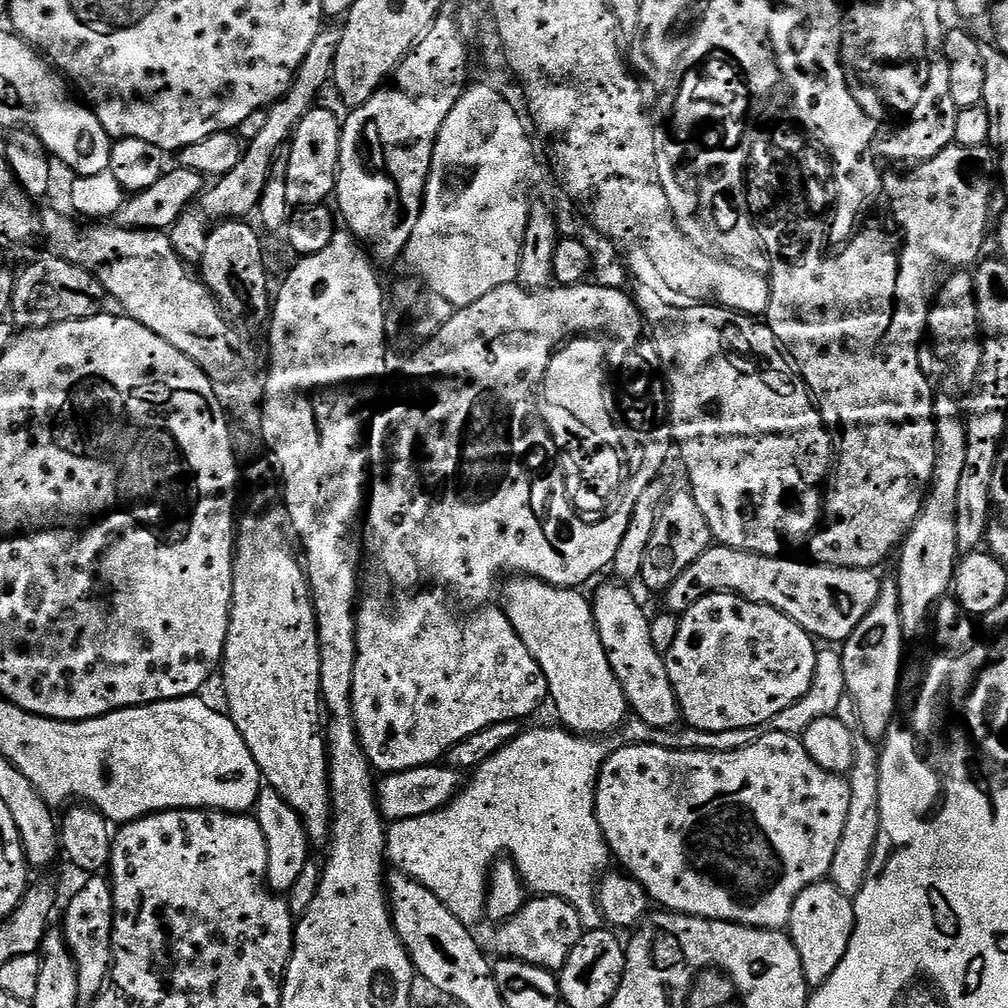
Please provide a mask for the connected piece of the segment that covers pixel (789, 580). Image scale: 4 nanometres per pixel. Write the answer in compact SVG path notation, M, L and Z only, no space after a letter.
M713 543L712 547L702 554L698 554L698 558L694 558L694 562L690 562L690 566L686 566L686 570L682 570L682 574L678 574L678 578L674 578L674 582L669 588L664 589L662 599L664 599L665 605L663 607L669 612L682 614L686 610L690 610L690 606L694 606L694 602L702 602L702 598L706 598L710 594L732 592L736 596L741 596L743 600L765 604L786 614L791 620L798 622L798 626L802 626L802 630L806 630L808 635L817 641L843 642L848 640L850 634L854 634L854 626L858 626L858 622L862 622L862 618L866 618L866 614L870 614L870 606L874 606L874 602L878 602L881 577L875 576L877 573L870 568L835 568L832 564L815 562L803 564L800 560L787 560L786 557L787 555L784 554L763 556L757 552L747 552L725 544Z

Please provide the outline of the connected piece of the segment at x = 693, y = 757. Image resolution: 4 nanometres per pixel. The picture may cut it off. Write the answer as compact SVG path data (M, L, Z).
M765 731L762 738L758 738L758 742L754 742L750 746L746 746L742 750L730 750L729 752L680 752L677 748L663 748L651 742L647 744L624 744L617 747L607 758L602 766L600 776L596 780L596 817L598 818L598 826L602 826L602 834L608 843L608 851L614 857L621 869L633 880L644 887L649 901L656 900L661 909L670 912L681 912L687 916L697 916L698 918L706 918L707 920L721 920L722 922L734 922L742 926L750 926L751 928L774 928L777 930L787 929L788 919L790 918L790 910L794 908L794 898L798 898L798 894L802 894L802 890L806 890L806 886L821 883L828 876L830 866L834 862L834 850L838 850L838 842L842 839L842 830L846 826L846 814L850 811L850 786L847 779L841 773L827 772L822 770L822 766L818 766L818 762L814 762L814 758L810 758L810 754L806 754L806 746L803 739L799 735L791 736L788 732L771 732Z

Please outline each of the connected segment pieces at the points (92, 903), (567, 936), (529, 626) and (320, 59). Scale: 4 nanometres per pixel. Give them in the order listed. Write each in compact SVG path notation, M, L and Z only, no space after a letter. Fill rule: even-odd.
M92 874L88 880L68 900L68 909L64 912L64 925L62 931L68 942L68 948L72 952L74 962L78 966L78 994L81 1005L91 1005L99 996L100 991L110 979L112 966L112 919L114 918L114 894L112 893L112 881L107 875Z
M537 895L529 899L514 914L514 918L503 921L496 932L496 948L501 957L510 960L522 960L544 968L548 972L559 973L560 967L570 958L570 950L578 946L581 936L586 929L580 920L578 910L570 902L557 896ZM536 899L536 900L532 900Z
M516 574L508 579L502 584L502 610L510 626L514 626L518 638L526 642L526 650L530 650L534 662L538 662L542 674L546 674L550 704L556 707L556 712L560 715L559 723L567 731L589 738L607 737L607 732L614 731L616 727L617 731L625 723L630 709L626 694L610 666L610 658L606 658L606 650L602 646L602 638L594 622L591 599L587 595L584 597L583 591L574 588L555 588L553 584L535 580L532 576Z
M322 30L318 38L314 38L314 46L310 46L306 58L302 58L302 62L296 68L296 76L292 79L292 84L286 90L286 94L267 109L266 123L262 125L258 138L247 141L238 166L234 166L230 174L219 177L213 183L216 185L213 188L211 185L199 197L199 207L209 221L244 220L257 211L263 190L266 188L267 178L270 176L271 163L278 154L278 148L283 143L291 141L298 122L302 122L309 108L319 101L316 99L319 98L320 91L326 86L329 87L334 70L334 54L338 54L339 41L340 33L336 30L333 32Z

